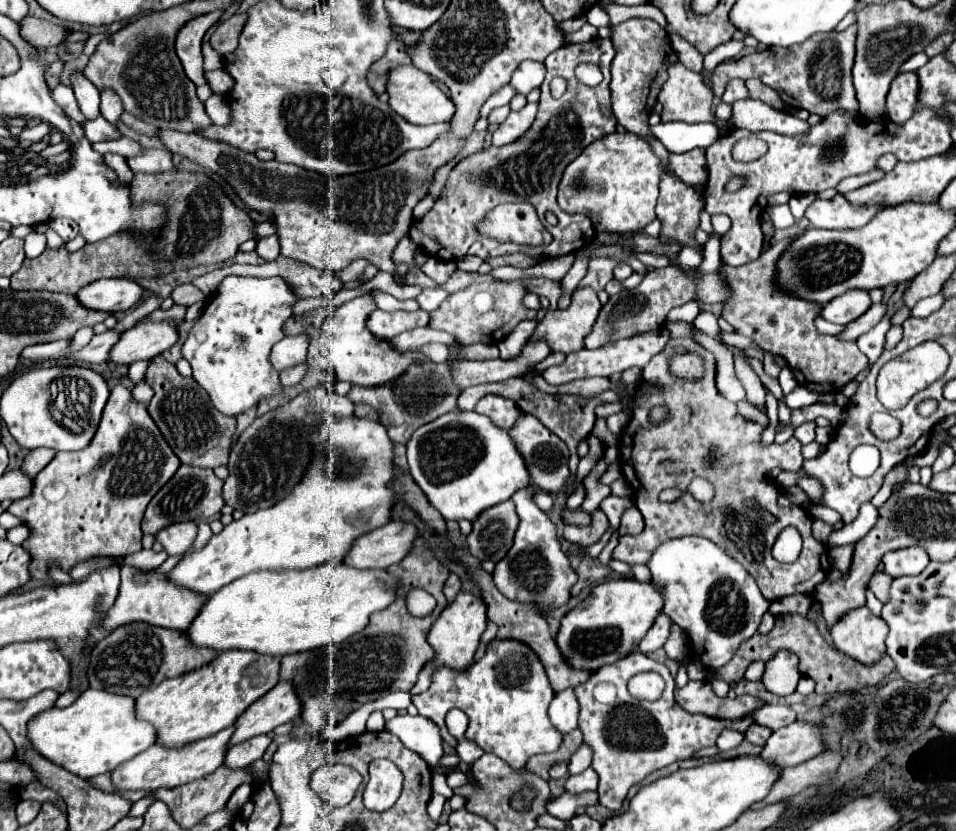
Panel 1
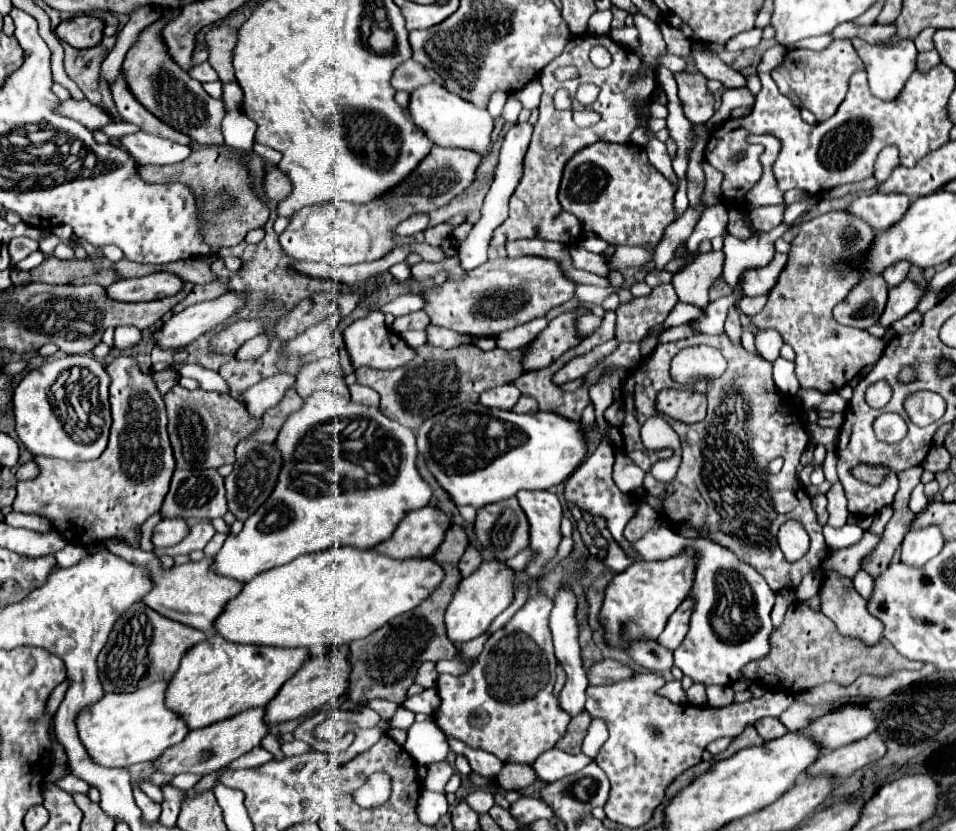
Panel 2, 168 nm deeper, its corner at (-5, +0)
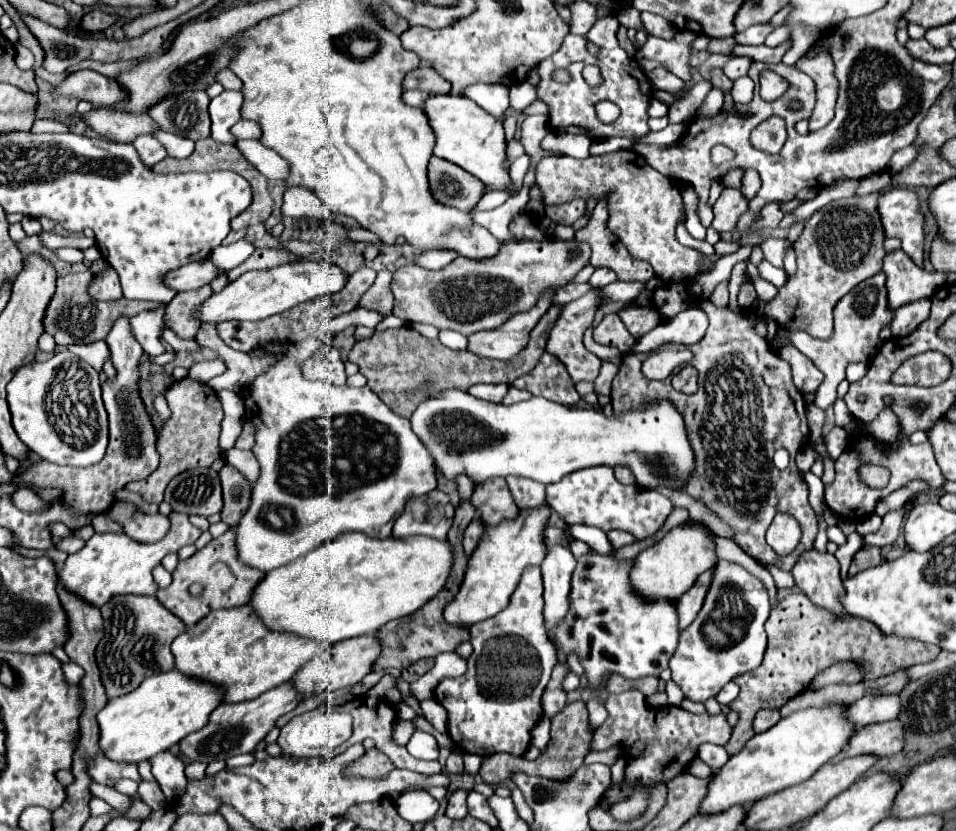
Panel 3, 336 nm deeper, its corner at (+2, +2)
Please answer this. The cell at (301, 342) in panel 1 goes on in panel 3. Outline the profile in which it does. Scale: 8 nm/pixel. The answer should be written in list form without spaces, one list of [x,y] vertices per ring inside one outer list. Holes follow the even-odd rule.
[[[219,391],[217,395],[219,395],[219,399],[223,403],[223,411],[225,411],[219,445],[221,445],[221,451],[227,451],[235,445],[237,437],[241,435],[241,427],[245,421],[245,401],[239,391]]]

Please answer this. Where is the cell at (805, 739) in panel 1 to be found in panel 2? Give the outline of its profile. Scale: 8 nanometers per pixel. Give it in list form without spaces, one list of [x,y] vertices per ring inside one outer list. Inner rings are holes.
[[[844,707],[838,711],[830,711],[830,715],[822,715],[822,719],[814,721],[810,727],[802,731],[806,731],[806,735],[814,735],[814,739],[818,739],[822,747],[834,749],[874,733],[876,727],[876,715],[870,709]]]

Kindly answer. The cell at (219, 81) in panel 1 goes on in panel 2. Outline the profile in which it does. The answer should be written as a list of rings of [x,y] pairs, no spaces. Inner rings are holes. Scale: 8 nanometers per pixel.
[[[226,83],[224,85],[222,101],[224,101],[228,111],[238,111],[242,107],[242,89],[238,87],[238,83]]]

